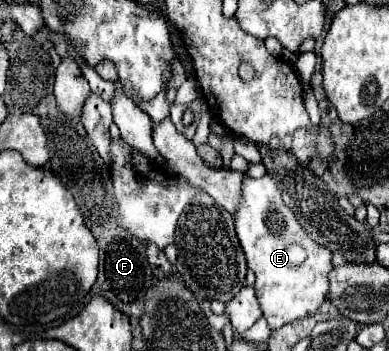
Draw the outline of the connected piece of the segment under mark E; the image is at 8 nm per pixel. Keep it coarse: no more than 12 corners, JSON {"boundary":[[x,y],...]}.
{"boundary":[[244,178],[234,226],[270,330],[316,314],[332,252]]}

